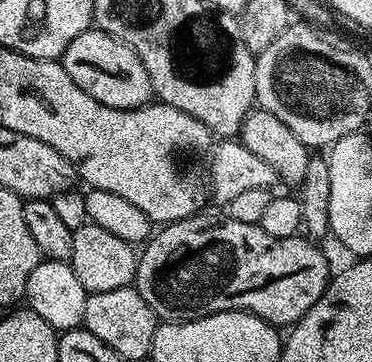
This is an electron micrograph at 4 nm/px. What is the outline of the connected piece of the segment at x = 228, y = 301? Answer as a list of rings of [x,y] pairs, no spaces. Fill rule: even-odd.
[[[202,211],[191,217],[184,217],[181,221],[170,221],[162,224],[161,229],[149,242],[145,245],[145,250],[140,250],[137,258],[137,275],[135,278],[135,288],[139,295],[143,295],[143,299],[151,307],[151,311],[157,314],[158,318],[165,323],[180,323],[183,321],[194,321],[200,317],[206,317],[209,313],[253,313],[256,317],[263,318],[274,327],[292,327],[296,325],[297,320],[303,315],[307,315],[307,311],[315,304],[319,298],[325,293],[331,280],[331,268],[329,269],[329,261],[325,258],[325,253],[320,249],[320,244],[314,243],[312,240],[306,239],[304,236],[298,235],[288,237],[287,239],[275,239],[271,235],[267,235],[267,231],[263,231],[260,225],[252,225],[251,223],[239,223],[239,219],[231,219],[228,215],[221,217],[208,217],[208,212]]]

